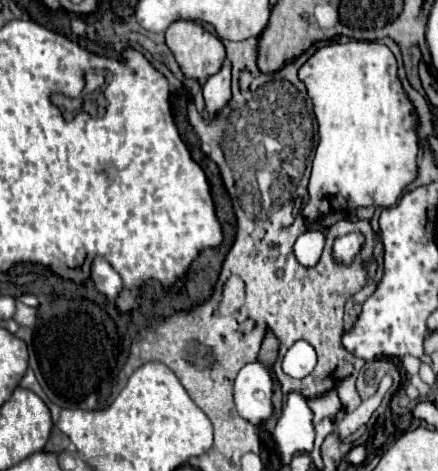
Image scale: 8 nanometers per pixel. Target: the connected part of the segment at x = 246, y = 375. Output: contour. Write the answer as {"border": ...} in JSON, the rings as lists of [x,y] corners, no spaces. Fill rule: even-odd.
{"border":[[[261,360],[245,364],[235,378],[237,412],[245,420],[261,424],[273,412],[271,396],[273,396],[273,378],[269,374],[269,368]]]}

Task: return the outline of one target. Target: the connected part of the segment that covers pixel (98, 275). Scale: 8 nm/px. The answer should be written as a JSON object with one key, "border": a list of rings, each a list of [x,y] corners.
{"border":[[[97,256],[93,260],[93,266],[91,266],[91,278],[97,286],[99,292],[103,292],[109,300],[115,300],[115,296],[119,294],[123,282],[121,282],[121,276],[113,270],[113,266],[103,258],[103,256]]]}

